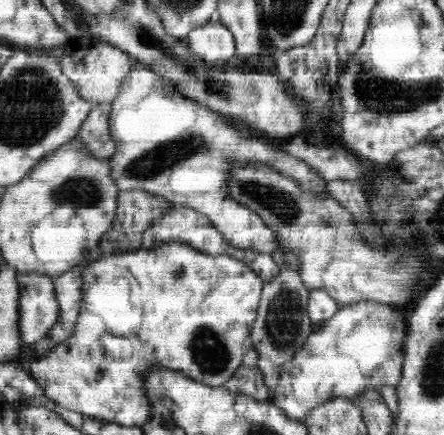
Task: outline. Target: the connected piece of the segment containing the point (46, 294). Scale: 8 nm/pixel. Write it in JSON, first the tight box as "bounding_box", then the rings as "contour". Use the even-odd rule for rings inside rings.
{"bounding_box":[20,273,60,346],"contour":[[[20,273],[20,335],[23,346],[44,339],[59,318],[60,306],[54,291],[54,278],[48,275]]]}

